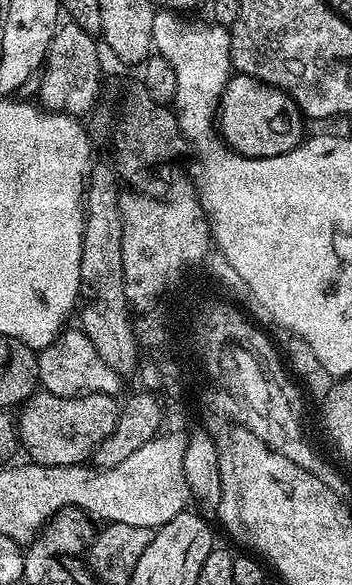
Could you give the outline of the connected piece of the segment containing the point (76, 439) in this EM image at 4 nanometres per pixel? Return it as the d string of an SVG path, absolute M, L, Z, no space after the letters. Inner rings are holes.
M37 391L18 413L20 444L38 465L78 465L94 446L115 429L121 406L105 393L83 393L79 399ZM117 403L117 405L116 405ZM21 412L21 413L20 413Z

